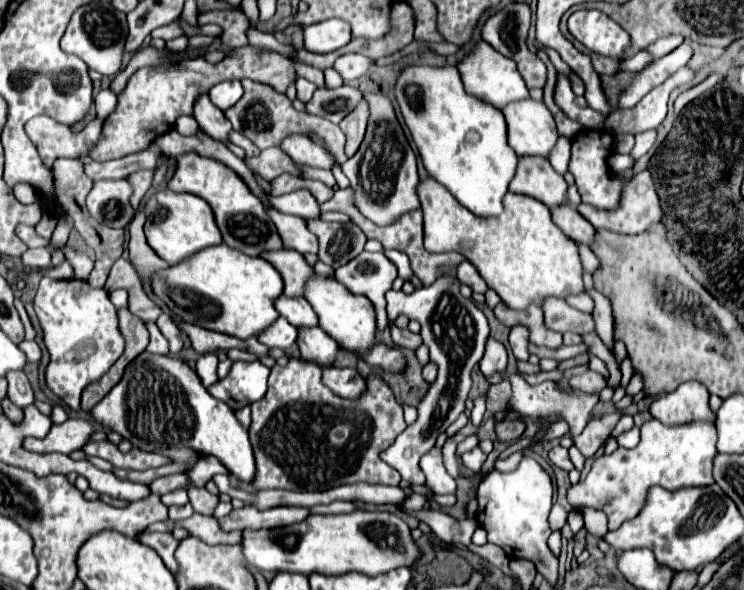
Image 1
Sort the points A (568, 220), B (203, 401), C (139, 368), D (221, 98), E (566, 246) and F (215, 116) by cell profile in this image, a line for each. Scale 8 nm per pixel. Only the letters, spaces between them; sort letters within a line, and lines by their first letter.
A
B C
D
E
F

